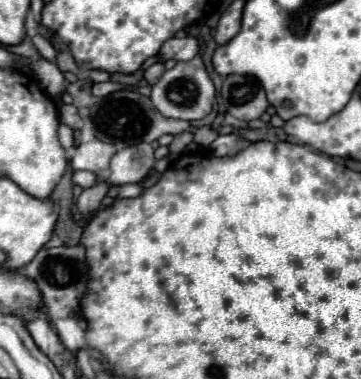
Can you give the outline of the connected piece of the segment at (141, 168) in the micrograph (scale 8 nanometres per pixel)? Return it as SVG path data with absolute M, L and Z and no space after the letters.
M148 143L130 145L118 151L110 161L110 185L124 185L124 183L138 183L142 181L154 165L154 149Z

